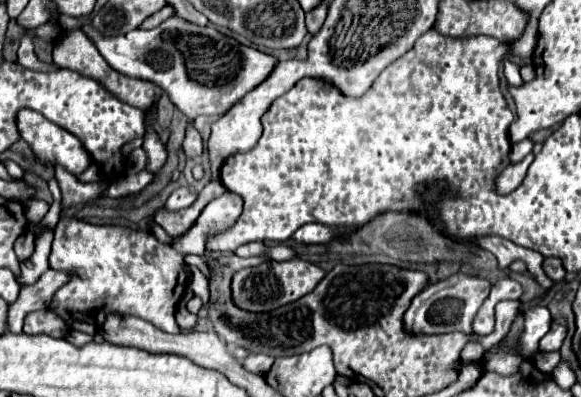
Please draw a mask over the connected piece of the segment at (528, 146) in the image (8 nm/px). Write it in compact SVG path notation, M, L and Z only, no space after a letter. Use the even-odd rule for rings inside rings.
M529 137L519 141L519 143L515 143L513 149L511 149L511 163L517 163L519 159L523 159L523 155L531 153L531 149L533 149L533 141Z

